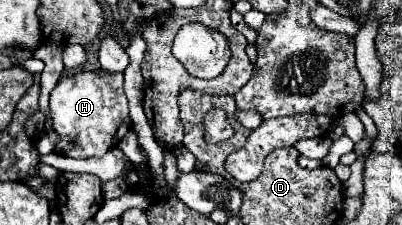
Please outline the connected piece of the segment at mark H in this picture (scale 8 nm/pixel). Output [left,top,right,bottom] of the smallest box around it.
[49,71,131,159]

